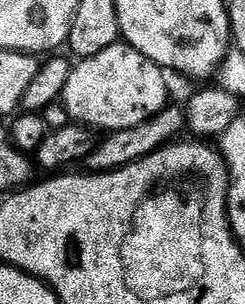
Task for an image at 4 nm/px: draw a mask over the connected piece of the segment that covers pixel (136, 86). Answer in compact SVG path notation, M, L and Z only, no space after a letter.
M118 43L99 51L99 55L80 58L73 65L71 79L63 91L61 101L70 122L83 125L106 134L118 133L127 127L135 127L170 104L169 81L166 70L162 69L147 55L135 51L135 47Z

